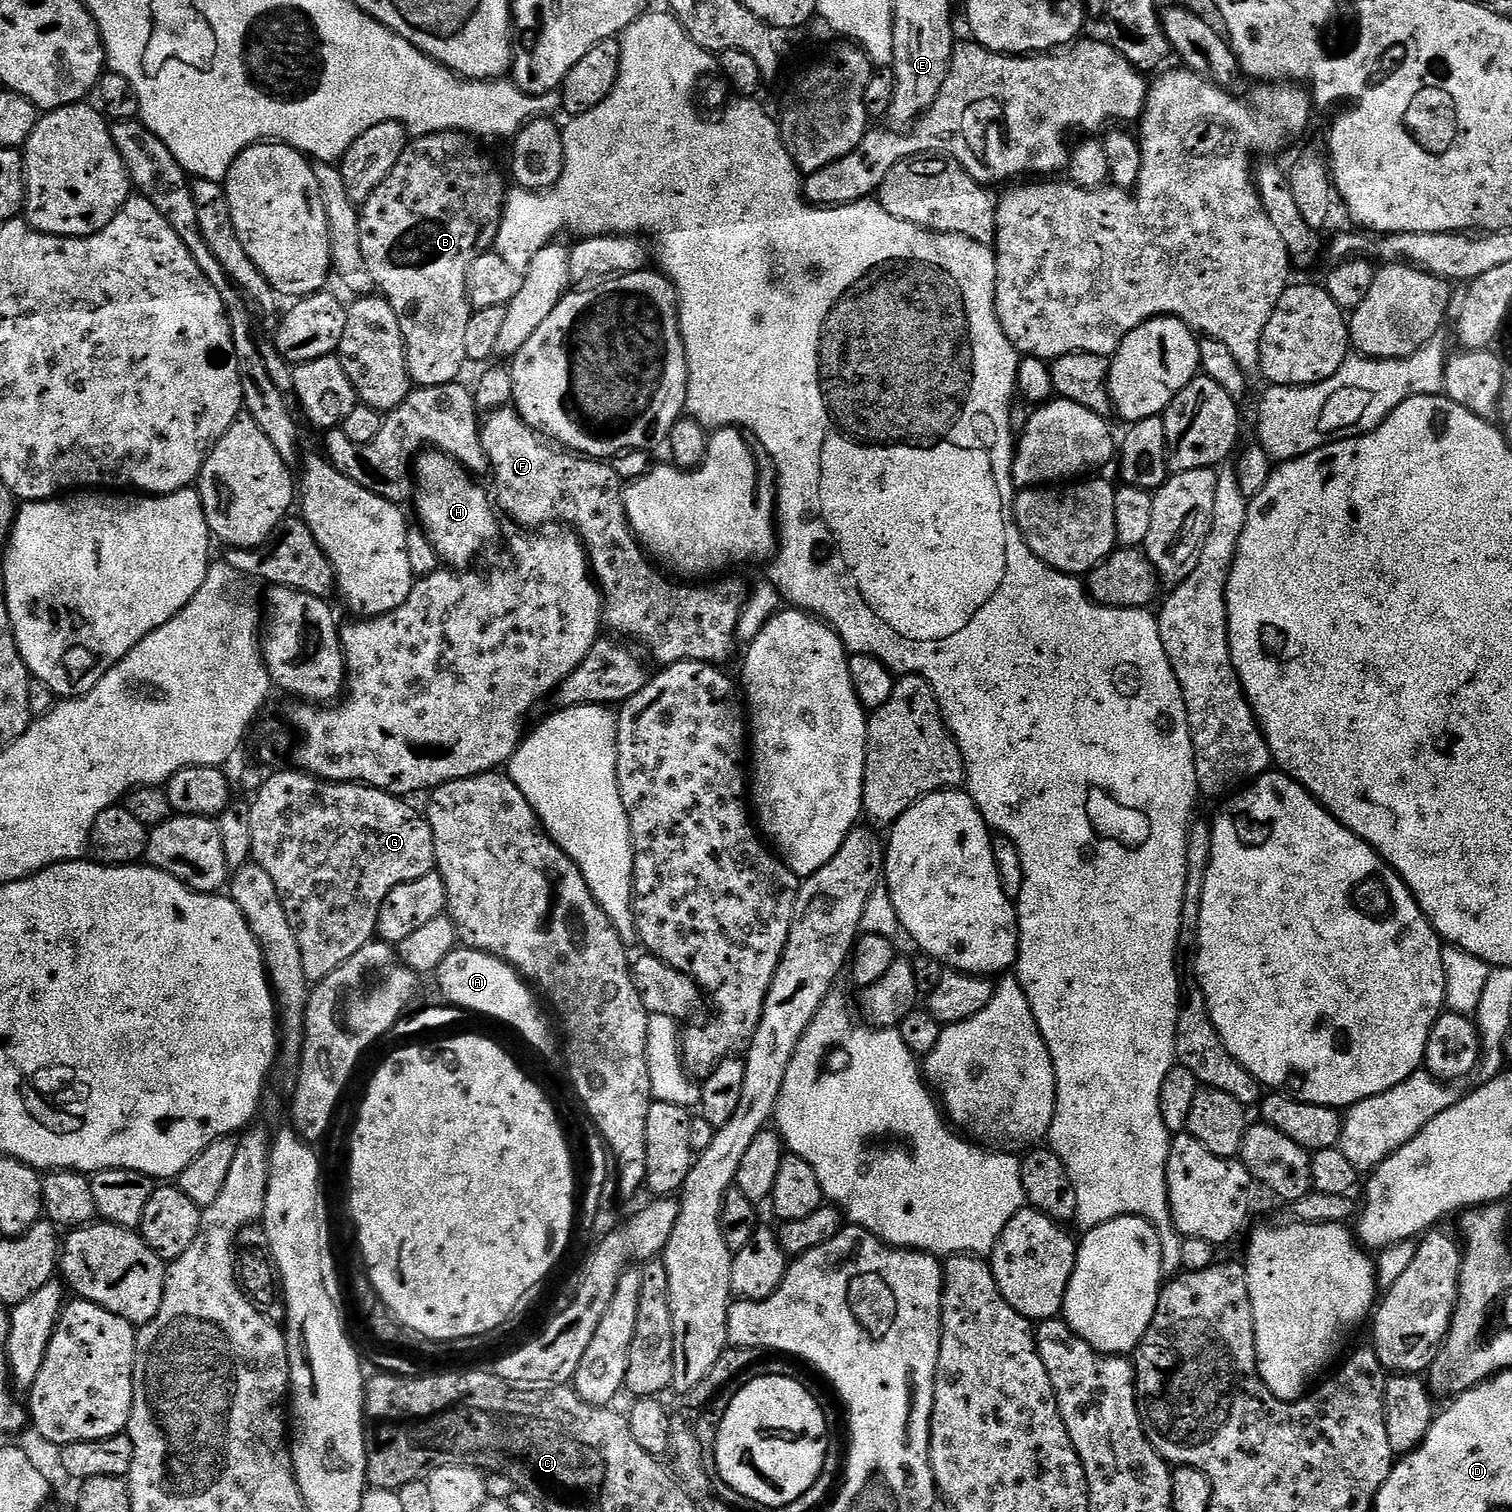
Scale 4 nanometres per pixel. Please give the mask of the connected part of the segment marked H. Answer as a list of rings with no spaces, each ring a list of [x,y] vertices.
[[[424,450],[414,461],[414,505],[424,523],[420,524],[439,559],[452,570],[467,569],[471,565],[468,563],[500,532],[489,489],[487,492],[471,479],[475,480],[445,452]]]

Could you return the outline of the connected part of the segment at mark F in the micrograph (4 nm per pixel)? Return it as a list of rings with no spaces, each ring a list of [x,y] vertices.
[[[505,406],[503,408],[496,408],[493,412],[487,413],[483,417],[480,425],[480,441],[482,442],[482,450],[488,459],[488,466],[490,469],[490,476],[496,479],[496,492],[494,488],[494,500],[498,505],[501,513],[508,512],[508,516],[516,524],[521,524],[521,529],[524,530],[540,530],[548,524],[551,520],[561,520],[561,525],[567,526],[569,529],[575,531],[576,535],[580,537],[590,561],[590,571],[599,587],[602,589],[602,620],[605,625],[608,624],[617,632],[615,635],[629,636],[632,640],[637,640],[654,659],[657,660],[657,665],[667,666],[670,664],[677,664],[683,660],[703,660],[705,662],[720,662],[716,660],[724,660],[728,656],[728,651],[732,648],[732,631],[735,633],[740,625],[740,614],[744,610],[746,603],[746,588],[744,592],[744,584],[740,580],[724,580],[721,584],[708,584],[705,588],[691,588],[691,583],[680,582],[684,584],[671,584],[666,577],[663,576],[663,571],[655,572],[652,569],[653,561],[646,555],[645,549],[642,547],[639,540],[632,535],[631,528],[628,527],[628,515],[624,510],[624,493],[622,491],[622,483],[620,484],[620,476],[611,468],[611,463],[605,462],[600,458],[589,458],[579,454],[573,454],[563,447],[557,446],[555,443],[549,442],[536,429],[530,428],[528,423],[521,418],[519,412],[515,407]]]

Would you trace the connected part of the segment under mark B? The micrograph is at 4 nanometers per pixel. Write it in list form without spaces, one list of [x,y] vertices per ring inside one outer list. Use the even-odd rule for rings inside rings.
[[[432,132],[429,136],[415,137],[404,149],[402,158],[390,170],[390,174],[378,185],[364,201],[359,209],[360,214],[360,245],[362,258],[372,275],[372,283],[390,301],[392,309],[400,318],[400,329],[404,335],[404,349],[408,355],[408,374],[412,377],[413,385],[429,388],[442,386],[459,381],[460,371],[466,367],[466,326],[474,311],[468,302],[468,271],[483,252],[489,251],[496,240],[497,230],[500,228],[500,216],[504,213],[506,187],[504,176],[496,169],[496,164],[480,149],[481,141],[473,138],[467,132]]]

